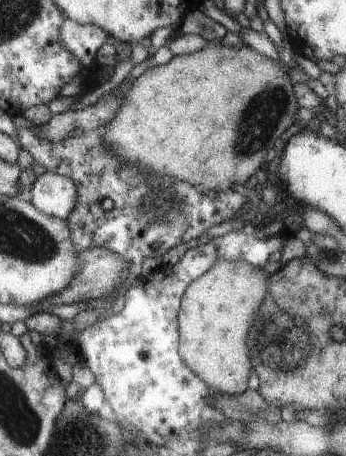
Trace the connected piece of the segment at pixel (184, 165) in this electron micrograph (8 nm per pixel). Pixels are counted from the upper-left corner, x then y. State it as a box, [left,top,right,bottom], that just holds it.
[101,42,297,192]

